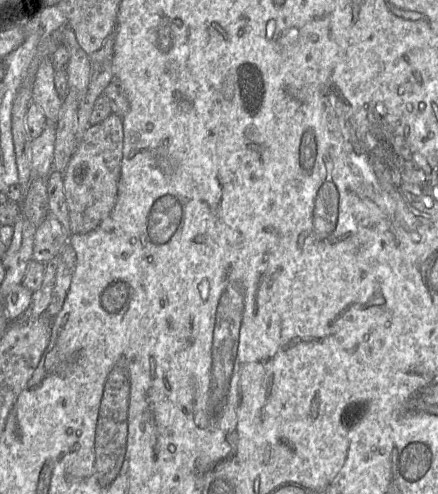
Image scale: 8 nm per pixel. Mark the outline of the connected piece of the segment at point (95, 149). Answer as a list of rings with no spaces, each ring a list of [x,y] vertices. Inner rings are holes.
[[[111,113],[104,121],[91,125],[85,131],[73,153],[63,173],[72,234],[85,234],[94,230],[114,208],[121,174],[123,139],[122,118]]]

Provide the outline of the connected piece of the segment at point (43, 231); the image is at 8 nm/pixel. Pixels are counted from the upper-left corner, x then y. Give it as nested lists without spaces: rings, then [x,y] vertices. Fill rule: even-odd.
[[[48,213],[45,220],[36,228],[32,260],[47,263],[58,256],[68,242],[68,237],[59,220]]]

